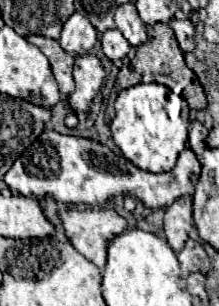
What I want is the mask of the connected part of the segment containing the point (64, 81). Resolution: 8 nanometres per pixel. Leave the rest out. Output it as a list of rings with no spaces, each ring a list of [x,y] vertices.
[[[30,35],[28,37],[30,43],[34,43],[50,61],[52,65],[52,73],[60,85],[60,93],[66,97],[74,91],[74,79],[72,79],[72,65],[74,65],[74,57],[70,53],[66,53],[58,41],[42,37],[42,35]]]

